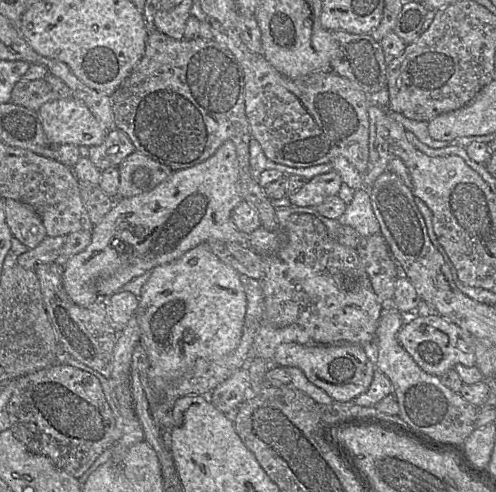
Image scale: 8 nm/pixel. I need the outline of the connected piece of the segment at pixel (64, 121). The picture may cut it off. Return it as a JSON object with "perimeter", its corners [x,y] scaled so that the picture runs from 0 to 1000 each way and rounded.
{"perimeter":[[[147,197],[99,205],[75,230],[95,283],[121,297],[198,297],[218,272],[179,220]]]}

